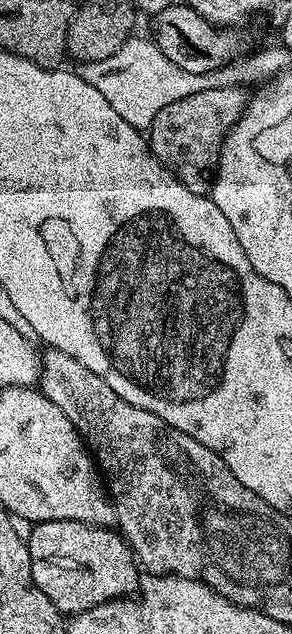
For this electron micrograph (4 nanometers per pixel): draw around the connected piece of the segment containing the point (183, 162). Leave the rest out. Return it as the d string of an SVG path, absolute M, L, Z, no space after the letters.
M244 86L204 88L204 92L192 92L192 96L184 96L184 100L172 100L172 104L168 104L168 108L160 108L160 112L156 112L156 120L152 120L148 131L150 151L158 157L164 169L172 172L172 176L188 188L188 192L209 195L214 189L214 175L218 173L224 140L246 111L247 101L248 90Z

